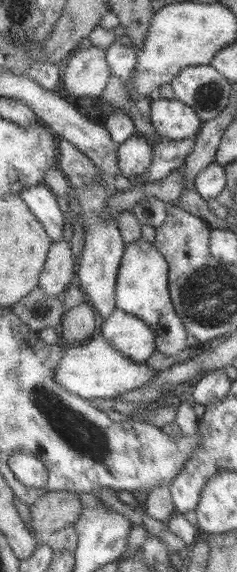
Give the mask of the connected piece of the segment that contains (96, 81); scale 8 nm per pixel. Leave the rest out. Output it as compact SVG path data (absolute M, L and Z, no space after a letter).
M91 45L75 51L64 72L62 87L71 97L100 98L113 70L107 58L107 50Z

